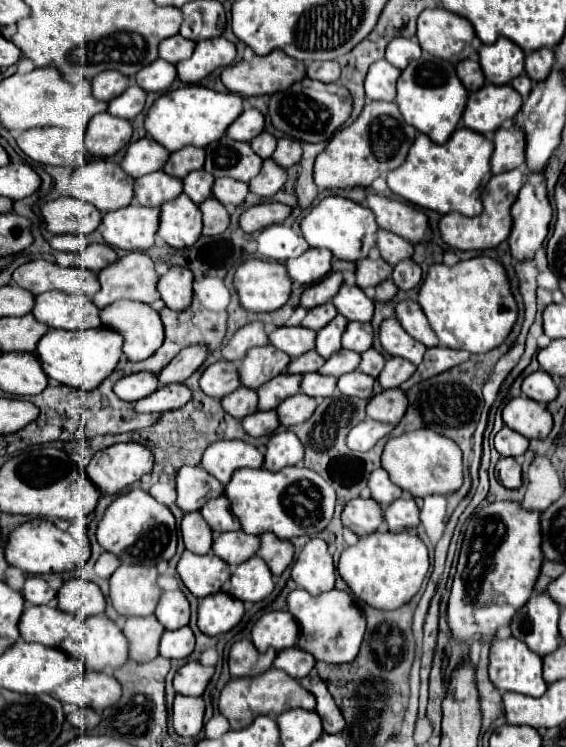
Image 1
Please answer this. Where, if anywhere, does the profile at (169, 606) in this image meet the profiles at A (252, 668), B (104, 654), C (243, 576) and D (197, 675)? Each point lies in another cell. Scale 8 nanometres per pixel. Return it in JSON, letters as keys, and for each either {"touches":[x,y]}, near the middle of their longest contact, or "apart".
{"A":"apart","B":"apart","C":"apart","D":"apart"}

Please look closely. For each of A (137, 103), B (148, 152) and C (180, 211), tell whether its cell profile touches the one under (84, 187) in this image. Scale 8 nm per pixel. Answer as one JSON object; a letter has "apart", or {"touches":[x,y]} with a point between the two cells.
{"A":"apart","B":{"touches":[126,172]},"C":"apart"}

